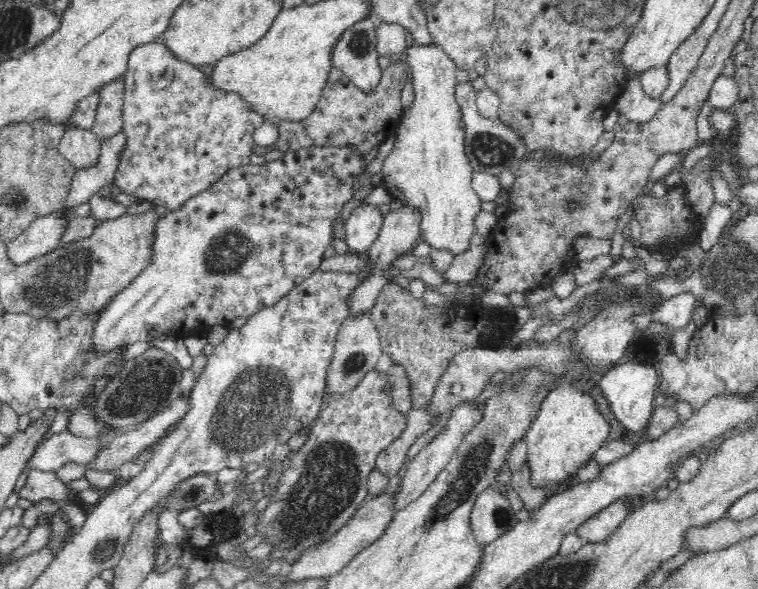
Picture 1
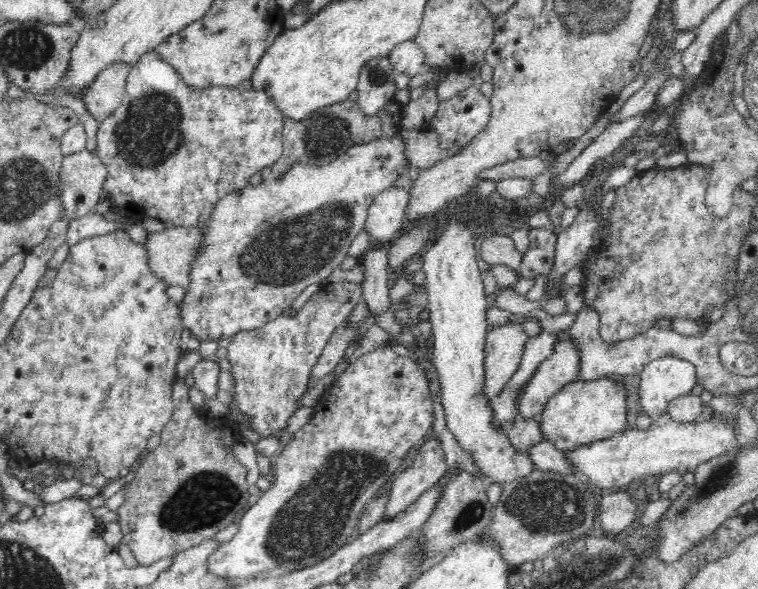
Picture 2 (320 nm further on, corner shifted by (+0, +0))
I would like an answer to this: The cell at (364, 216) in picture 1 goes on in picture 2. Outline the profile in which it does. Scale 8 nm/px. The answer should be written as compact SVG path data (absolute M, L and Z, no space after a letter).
M392 186L376 195L368 207L365 225L370 248L387 247L402 232L409 191Z

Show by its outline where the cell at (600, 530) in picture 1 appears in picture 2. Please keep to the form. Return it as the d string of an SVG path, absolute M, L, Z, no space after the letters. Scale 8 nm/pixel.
M606 491L598 502L595 524L608 536L620 533L636 519L634 499L626 492Z

